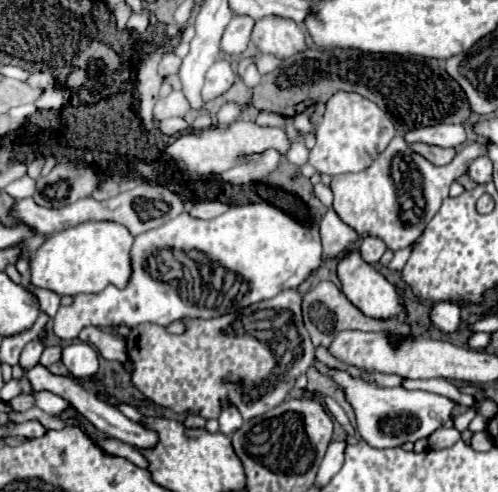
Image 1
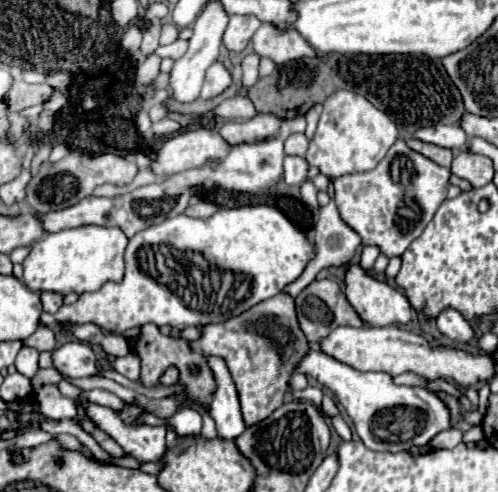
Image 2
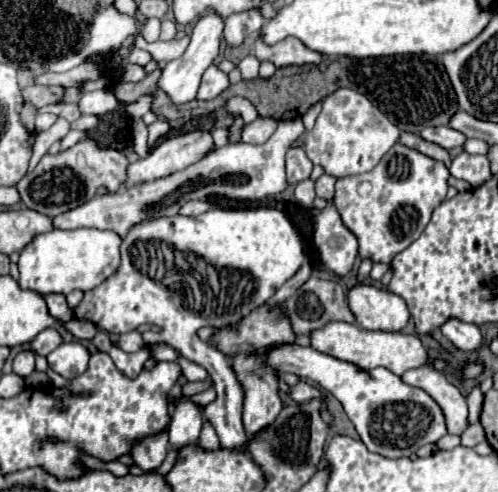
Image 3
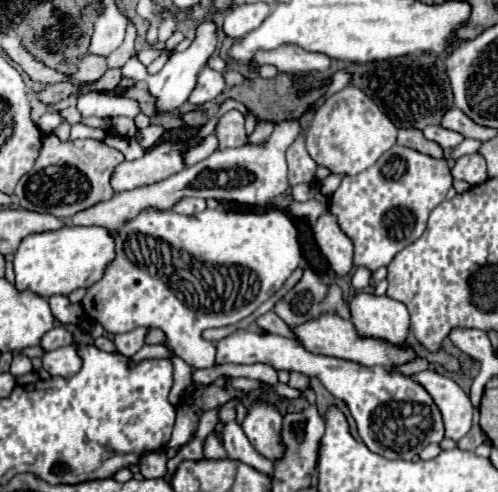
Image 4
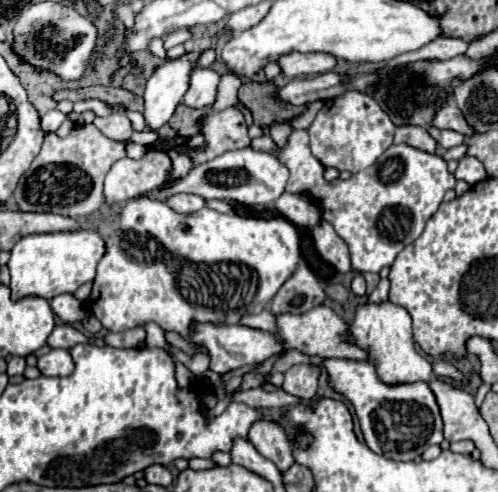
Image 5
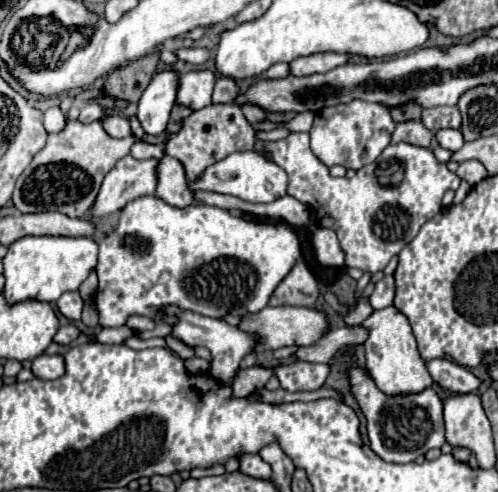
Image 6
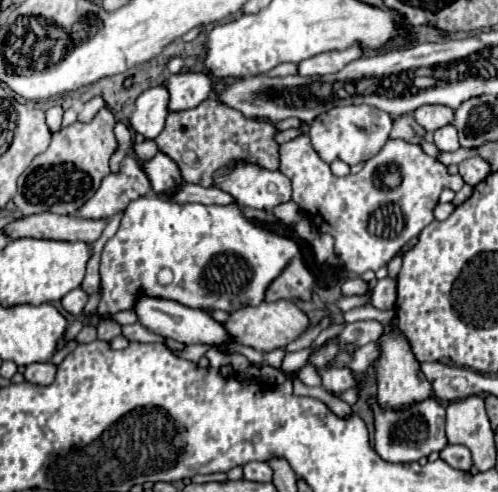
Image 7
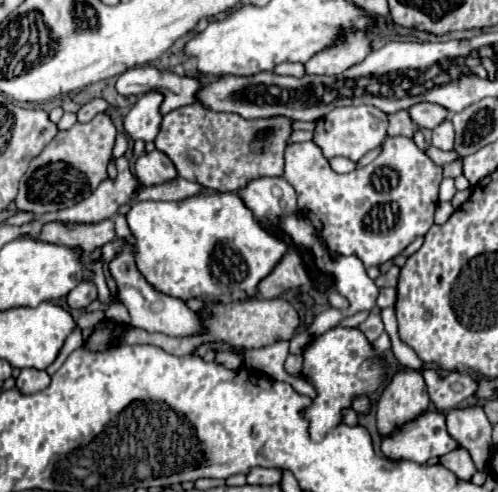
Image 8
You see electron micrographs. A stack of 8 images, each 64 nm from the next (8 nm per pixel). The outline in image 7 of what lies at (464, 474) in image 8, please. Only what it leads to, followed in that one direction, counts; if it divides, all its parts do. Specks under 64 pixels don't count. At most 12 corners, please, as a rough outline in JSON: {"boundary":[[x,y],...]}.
{"boundary":[[448,444],[440,458],[460,470],[470,470],[472,456],[464,446]]}

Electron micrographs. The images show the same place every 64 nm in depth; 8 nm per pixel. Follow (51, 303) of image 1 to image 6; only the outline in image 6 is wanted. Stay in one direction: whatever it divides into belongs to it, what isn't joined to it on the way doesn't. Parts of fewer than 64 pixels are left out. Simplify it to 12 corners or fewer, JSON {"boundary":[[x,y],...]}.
{"boundary":[[64,292],[56,308],[68,320],[80,320],[84,302],[78,292]]}

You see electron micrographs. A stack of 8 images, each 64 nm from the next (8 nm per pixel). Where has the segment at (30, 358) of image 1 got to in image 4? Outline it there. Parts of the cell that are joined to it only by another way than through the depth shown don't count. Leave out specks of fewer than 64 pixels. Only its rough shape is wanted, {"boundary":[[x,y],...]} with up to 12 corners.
{"boundary":[[14,354],[10,372],[14,376],[32,372],[26,354]]}

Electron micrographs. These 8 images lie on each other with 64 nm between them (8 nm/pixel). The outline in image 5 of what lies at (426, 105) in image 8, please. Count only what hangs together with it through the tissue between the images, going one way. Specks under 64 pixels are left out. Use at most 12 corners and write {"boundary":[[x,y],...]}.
{"boundary":[[456,104],[436,112],[432,126],[456,130],[462,136],[476,136]]}

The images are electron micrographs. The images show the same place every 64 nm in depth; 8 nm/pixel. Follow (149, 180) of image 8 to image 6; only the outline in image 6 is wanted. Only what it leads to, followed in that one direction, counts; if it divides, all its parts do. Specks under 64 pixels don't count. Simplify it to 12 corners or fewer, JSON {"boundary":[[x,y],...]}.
{"boundary":[[172,156],[160,160],[156,196],[174,208],[198,206],[186,172]]}

